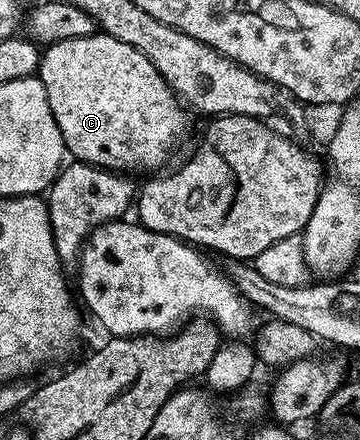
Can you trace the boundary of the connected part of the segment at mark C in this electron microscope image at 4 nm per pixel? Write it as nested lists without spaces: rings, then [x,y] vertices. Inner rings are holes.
[[[96,31],[92,33],[90,37],[55,41],[51,45],[46,46],[46,48],[42,50],[39,59],[39,72],[37,76],[41,83],[44,84],[45,91],[48,93],[49,107],[52,108],[53,119],[56,120],[57,127],[60,128],[66,145],[66,152],[70,154],[70,156],[75,156],[72,158],[74,158],[76,162],[85,165],[94,165],[108,171],[127,171],[123,169],[132,169],[135,173],[143,173],[146,169],[159,171],[164,168],[162,165],[167,161],[167,152],[182,139],[183,132],[187,129],[188,110],[181,104],[180,98],[177,96],[175,90],[167,84],[166,79],[157,71],[157,67],[153,65],[151,60],[148,59],[144,53],[137,51],[133,47],[129,47],[129,43],[121,43],[121,39],[113,39],[108,33]]]

